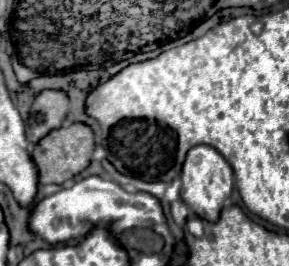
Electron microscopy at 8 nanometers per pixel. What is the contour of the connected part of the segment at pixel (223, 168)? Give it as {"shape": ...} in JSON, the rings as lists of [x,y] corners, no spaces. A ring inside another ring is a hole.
{"shape":[[[194,146],[186,154],[186,162],[182,168],[182,190],[180,196],[184,204],[194,210],[202,220],[216,222],[220,218],[220,210],[224,200],[230,196],[234,186],[234,172],[224,156],[212,146]]]}

